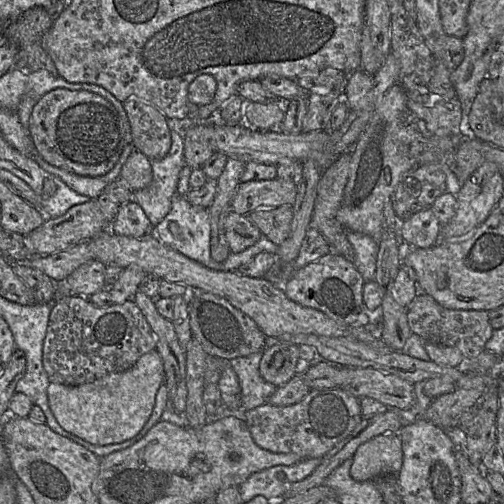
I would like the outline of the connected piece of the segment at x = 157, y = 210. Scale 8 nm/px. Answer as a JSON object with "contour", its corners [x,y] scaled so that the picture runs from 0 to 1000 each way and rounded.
{"contour":[[[333,236],[339,258],[339,294],[319,317],[298,317],[304,341],[300,363],[262,385],[260,399],[272,403],[288,421],[292,433],[310,450],[335,423],[343,393],[351,385],[351,365],[361,333],[371,327],[365,315],[365,266],[389,242],[375,236]]]}

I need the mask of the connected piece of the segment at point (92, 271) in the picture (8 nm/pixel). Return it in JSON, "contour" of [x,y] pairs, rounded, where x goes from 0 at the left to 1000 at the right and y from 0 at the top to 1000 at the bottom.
{"contour":[[[183,514],[141,542],[129,562],[143,583],[177,591],[198,575],[214,573],[208,562],[208,534],[204,520]]]}

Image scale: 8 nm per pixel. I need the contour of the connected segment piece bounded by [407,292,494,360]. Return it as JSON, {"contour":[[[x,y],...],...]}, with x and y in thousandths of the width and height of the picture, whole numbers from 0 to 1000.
{"contour":[[[839,579],[829,583],[810,611],[808,629],[817,661],[843,679],[907,690],[923,714],[942,710],[964,694],[962,683],[974,671],[980,655],[966,617],[883,611],[859,589]]]}

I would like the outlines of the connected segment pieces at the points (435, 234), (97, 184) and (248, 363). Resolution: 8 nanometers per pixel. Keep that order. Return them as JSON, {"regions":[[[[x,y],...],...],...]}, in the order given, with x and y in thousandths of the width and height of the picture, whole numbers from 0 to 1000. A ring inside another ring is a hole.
{"regions":[[[[857,411],[827,421],[794,444],[794,480],[815,492],[851,492],[875,476],[879,446]]],[[[256,246],[256,254],[252,254],[252,266],[250,266],[250,286],[242,298],[242,304],[228,329],[208,347],[194,351],[159,349],[143,341],[131,339],[127,335],[109,331],[93,323],[75,306],[73,296],[67,317],[77,327],[79,333],[119,353],[133,369],[137,369],[143,377],[147,377],[155,385],[173,389],[179,395],[190,395],[204,381],[204,377],[214,365],[218,365],[222,359],[238,351],[242,329],[252,319],[254,312],[258,310],[258,306],[266,296],[268,292],[262,282],[262,270]]],[[[522,696],[486,708],[456,712],[452,720],[470,742],[476,768],[476,810],[470,815],[490,817],[520,802],[532,800],[548,766],[526,756],[514,740],[514,720]]]]}

